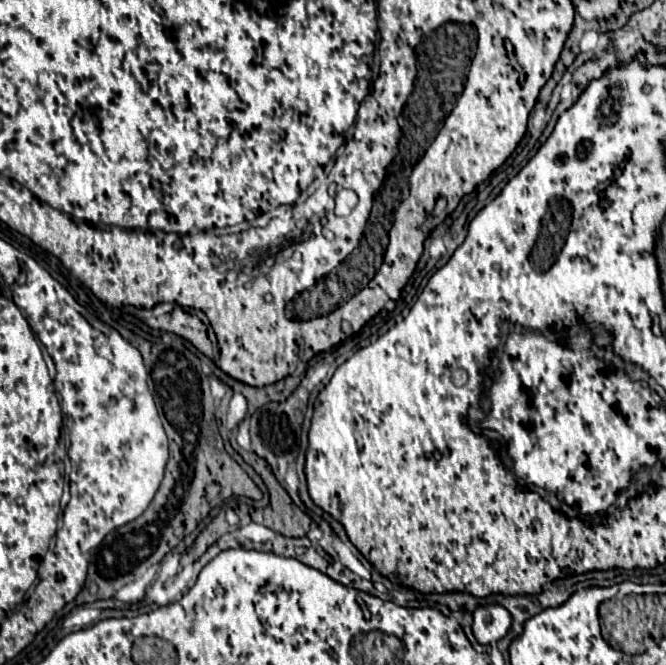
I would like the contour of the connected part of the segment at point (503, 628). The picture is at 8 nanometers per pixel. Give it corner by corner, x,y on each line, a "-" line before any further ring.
479,606
475,610
473,634
479,644
495,644
509,632
511,622
511,614
503,606

